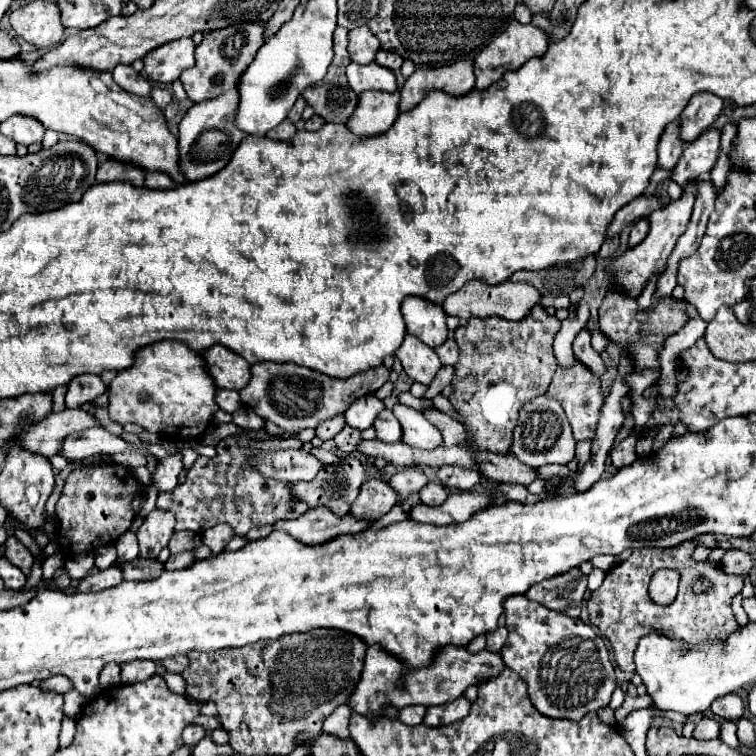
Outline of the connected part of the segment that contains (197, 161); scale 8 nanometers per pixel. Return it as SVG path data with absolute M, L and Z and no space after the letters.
M238 88L228 90L226 94L194 104L180 122L180 170L182 174L194 182L208 178L220 172L232 158L238 144L248 136L234 126L234 110L238 108Z

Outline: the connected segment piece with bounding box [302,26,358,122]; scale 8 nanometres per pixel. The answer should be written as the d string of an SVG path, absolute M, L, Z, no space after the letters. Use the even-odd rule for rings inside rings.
M338 26L334 32L334 60L328 68L324 84L308 86L302 92L302 98L326 122L346 122L358 104L358 96L348 86L344 74L346 66L350 64L346 44L348 44L348 30Z

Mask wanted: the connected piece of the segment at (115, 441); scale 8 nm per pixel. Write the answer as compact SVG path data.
M96 426L90 430L82 430L82 434L70 434L66 442L62 442L62 450L58 450L58 456L70 460L84 460L92 456L106 456L120 450L142 450L144 448L126 442L120 436L110 434L108 430Z

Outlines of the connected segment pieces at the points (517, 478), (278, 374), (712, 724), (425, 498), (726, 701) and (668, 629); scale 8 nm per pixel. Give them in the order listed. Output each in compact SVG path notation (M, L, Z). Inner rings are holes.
M478 454L478 470L494 482L518 482L528 486L536 480L536 470L520 464L514 454Z
M258 362L252 366L252 380L240 392L240 398L260 418L278 424L286 434L296 434L304 428L316 428L320 422L346 412L356 398L374 394L378 388L382 388L388 382L388 376L390 370L384 366L376 366L346 380L338 380L326 374L318 374L310 368L302 368L298 364Z
M702 718L696 724L692 738L696 738L696 740L712 740L712 738L718 738L718 728L720 728L720 724L714 718Z
M428 482L418 494L420 502L426 506L440 506L448 498L448 490L440 482Z
M726 694L724 698L716 698L710 706L714 716L724 720L738 720L744 714L744 703L736 694Z
M686 540L680 546L674 546L674 548L668 548L668 550L654 550L654 548L634 550L628 560L624 560L624 562L616 564L614 568L610 568L606 572L606 578L604 578L602 586L592 592L590 600L586 602L586 608L588 608L588 614L590 614L590 622L602 632L602 636L606 636L610 640L612 650L614 650L614 658L616 658L616 664L618 664L620 670L634 672L634 660L632 660L632 656L634 656L634 650L638 646L638 640L642 636L650 634L652 630L656 630L660 634L666 634L668 638L684 640L690 646L698 646L698 644L704 644L704 642L724 642L734 630L740 630L740 626L738 626L738 622L734 618L734 612L732 612L732 598L742 592L744 576L726 574L722 570L720 562L696 562L692 558L692 552L694 552L696 546L698 546L696 540ZM660 569L673 569L680 572L678 598L674 600L674 604L670 604L666 608L654 604L650 600L650 596L648 596L648 582L650 582L652 574ZM698 576L706 578L712 584L712 590L708 594L694 594L692 592L692 580L698 578Z

